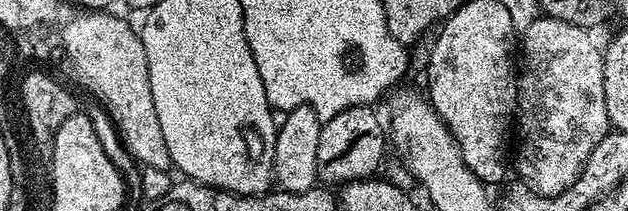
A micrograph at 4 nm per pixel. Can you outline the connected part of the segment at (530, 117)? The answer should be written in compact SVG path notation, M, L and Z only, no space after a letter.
M539 17L528 25L526 31L520 35L520 70L517 72L518 81L518 109L516 119L516 143L518 139L518 175L517 178L531 187L537 195L558 195L568 189L578 179L582 166L588 161L592 149L600 145L600 141L612 130L608 117L608 105L604 105L604 61L602 60L603 48L594 44L594 39L589 30L576 25L568 25L568 21Z

